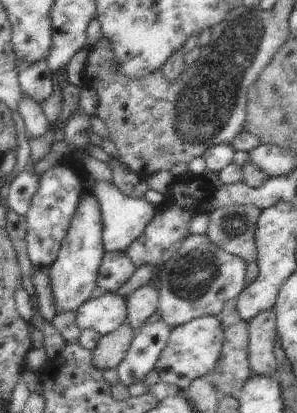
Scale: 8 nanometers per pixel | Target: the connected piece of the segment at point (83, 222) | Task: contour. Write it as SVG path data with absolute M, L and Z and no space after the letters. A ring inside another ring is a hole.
M82 171L82 179L83 196L71 218L71 224L61 243L59 254L55 262L46 270L51 278L55 308L58 312L76 311L91 296L91 292L97 286L96 280L103 255L106 253L102 241L103 219L100 204L94 194L97 181L84 171Z

